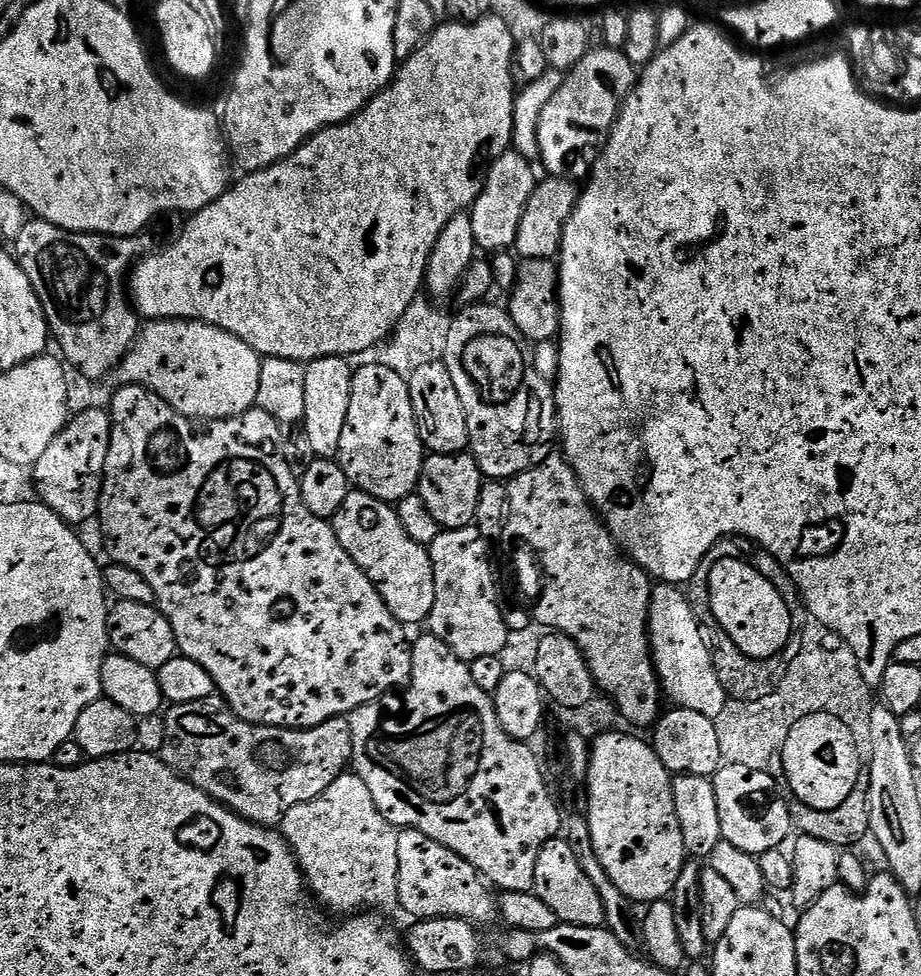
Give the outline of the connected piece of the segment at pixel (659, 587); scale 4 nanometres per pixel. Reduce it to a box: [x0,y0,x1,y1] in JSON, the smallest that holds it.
[648,582,730,718]

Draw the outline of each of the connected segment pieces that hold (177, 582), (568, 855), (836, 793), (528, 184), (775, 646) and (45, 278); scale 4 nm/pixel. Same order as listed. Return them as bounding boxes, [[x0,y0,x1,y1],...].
[[98,384,412,728],[532,838,605,928],[782,728,862,810],[470,150,538,254],[710,559,794,660],[14,218,158,380]]

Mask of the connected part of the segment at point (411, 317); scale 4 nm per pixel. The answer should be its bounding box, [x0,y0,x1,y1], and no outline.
[345,295,452,379]

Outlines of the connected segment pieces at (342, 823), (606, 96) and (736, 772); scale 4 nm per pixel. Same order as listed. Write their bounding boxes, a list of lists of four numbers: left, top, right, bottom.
[[278,774,400,914],[538,46,638,181],[711,764,794,858]]

